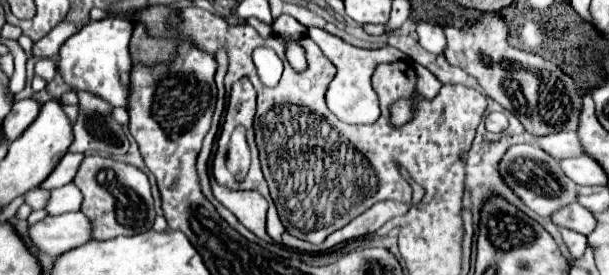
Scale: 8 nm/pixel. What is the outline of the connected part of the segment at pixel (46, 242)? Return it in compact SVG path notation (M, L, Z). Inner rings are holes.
M69 212L61 216L49 216L33 226L29 226L31 244L57 258L81 244L87 244L93 236L89 218L83 212Z

